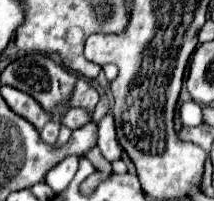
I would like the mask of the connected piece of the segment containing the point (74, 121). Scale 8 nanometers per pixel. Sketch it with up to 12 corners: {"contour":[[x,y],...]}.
{"contour":[[73,108],[65,114],[63,124],[71,130],[93,120],[91,112]]}

